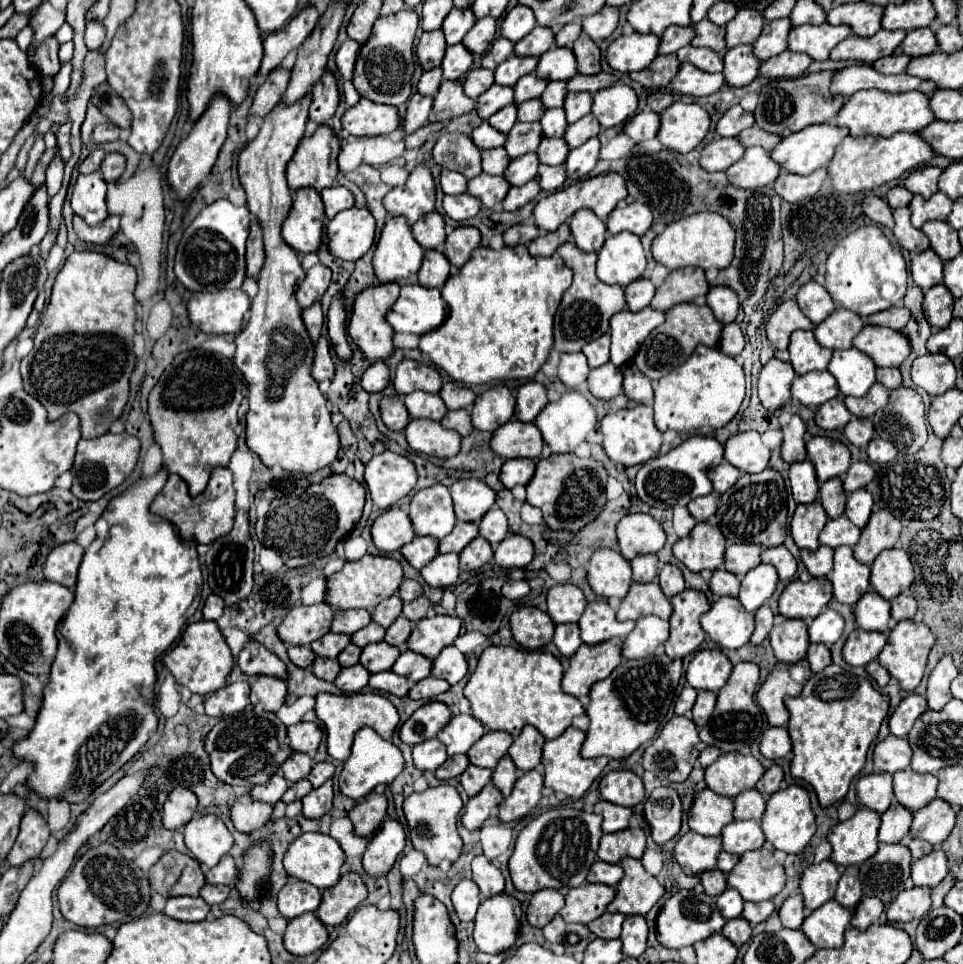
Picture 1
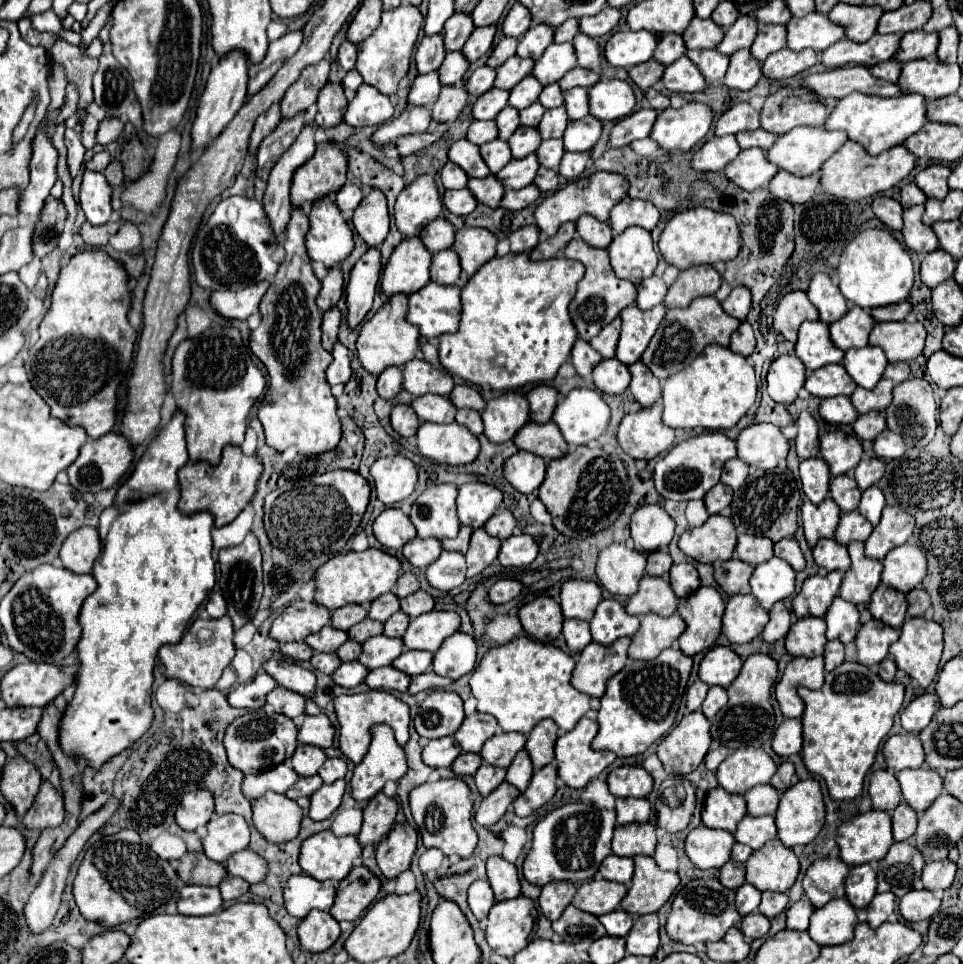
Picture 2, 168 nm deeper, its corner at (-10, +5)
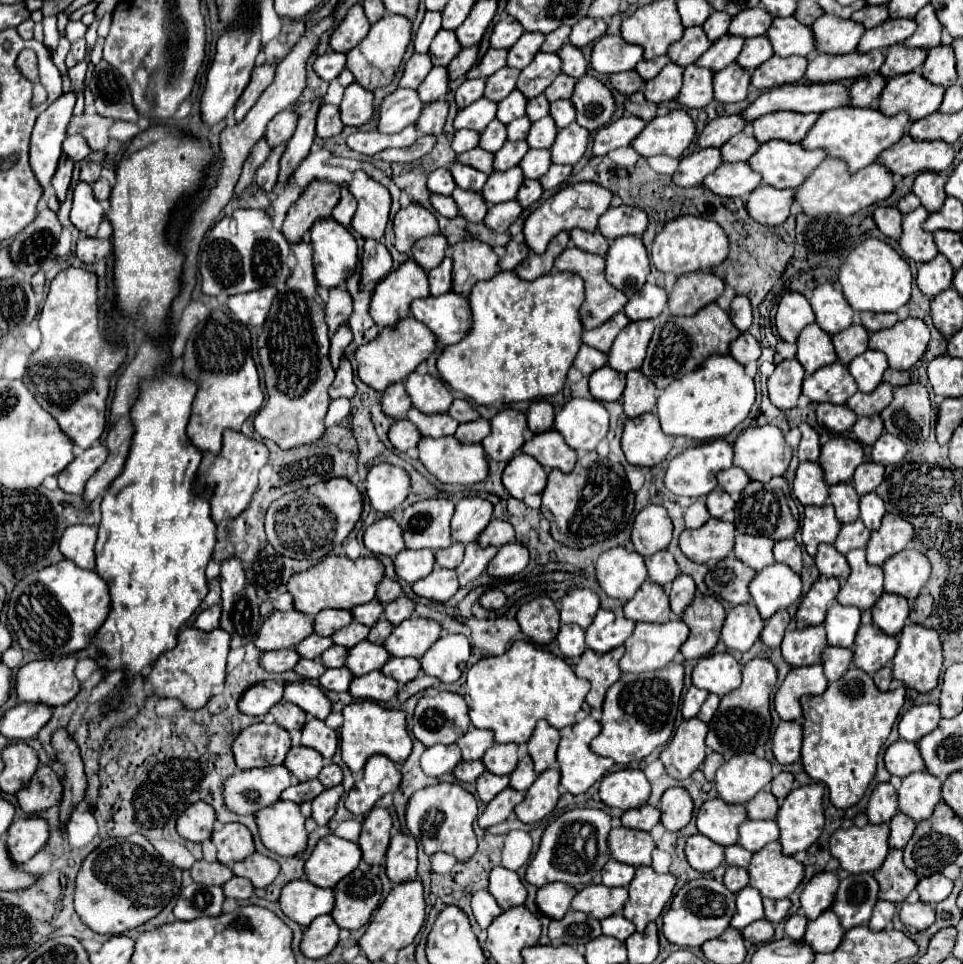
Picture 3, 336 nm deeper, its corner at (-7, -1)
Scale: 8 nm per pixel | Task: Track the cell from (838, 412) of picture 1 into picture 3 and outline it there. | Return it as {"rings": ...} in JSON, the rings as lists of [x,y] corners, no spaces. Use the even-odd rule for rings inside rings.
{"rings":[[[818,404],[816,418],[820,426],[828,428],[834,434],[842,434],[850,430],[852,424],[858,420],[858,416],[852,414],[848,406],[838,406],[838,404]]]}

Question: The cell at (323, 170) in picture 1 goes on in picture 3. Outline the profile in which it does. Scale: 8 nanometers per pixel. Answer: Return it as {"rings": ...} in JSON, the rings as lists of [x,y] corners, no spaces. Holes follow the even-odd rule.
{"rings":[[[314,180],[302,192],[300,200],[288,210],[282,234],[290,244],[300,242],[314,222],[330,218],[340,200],[340,186],[328,180]]]}

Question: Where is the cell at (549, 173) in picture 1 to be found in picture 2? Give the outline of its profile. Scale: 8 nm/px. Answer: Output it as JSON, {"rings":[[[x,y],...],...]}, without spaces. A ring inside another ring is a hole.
{"rings":[[[541,166],[537,176],[535,176],[535,184],[539,186],[541,192],[551,192],[551,190],[555,190],[559,186],[559,174],[555,170],[551,170],[551,168]]]}

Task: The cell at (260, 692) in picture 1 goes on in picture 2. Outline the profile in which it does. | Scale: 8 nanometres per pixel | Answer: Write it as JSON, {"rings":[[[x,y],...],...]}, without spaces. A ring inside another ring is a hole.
{"rings":[[[275,686],[269,694],[267,694],[267,702],[273,706],[273,710],[277,714],[285,714],[289,718],[295,718],[303,712],[303,704],[305,704],[305,698],[299,696],[297,692],[291,692],[287,688],[279,688]]]}

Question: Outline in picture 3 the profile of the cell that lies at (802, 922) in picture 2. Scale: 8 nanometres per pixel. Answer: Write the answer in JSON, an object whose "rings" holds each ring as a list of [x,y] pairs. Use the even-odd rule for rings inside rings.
{"rings":[[[794,914],[794,916],[790,916],[788,922],[786,922],[786,934],[790,936],[790,940],[800,942],[800,940],[804,938],[806,924],[808,924],[808,920],[804,918],[804,914]]]}

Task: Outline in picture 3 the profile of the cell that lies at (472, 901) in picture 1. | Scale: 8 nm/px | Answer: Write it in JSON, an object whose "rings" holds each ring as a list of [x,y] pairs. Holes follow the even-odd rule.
{"rings":[[[478,890],[472,896],[472,910],[476,916],[476,922],[480,924],[482,930],[486,930],[490,926],[490,922],[502,914],[502,908],[496,904],[494,896],[488,890]]]}

